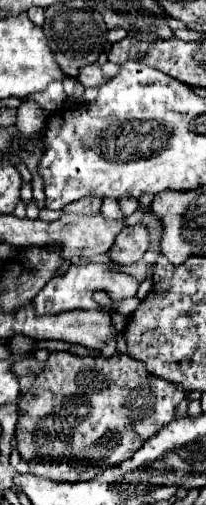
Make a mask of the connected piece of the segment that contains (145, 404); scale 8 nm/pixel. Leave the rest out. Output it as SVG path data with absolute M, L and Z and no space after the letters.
M67 350L51 352L47 370L37 374L33 386L23 396L23 406L19 404L17 446L21 458L33 466L33 474L37 476L45 476L55 482L89 480L105 468L131 458L145 444L145 440L155 436L161 426L173 420L173 412L183 398L183 386L149 374L143 362L123 352L117 352L111 358L101 354L77 356Z

